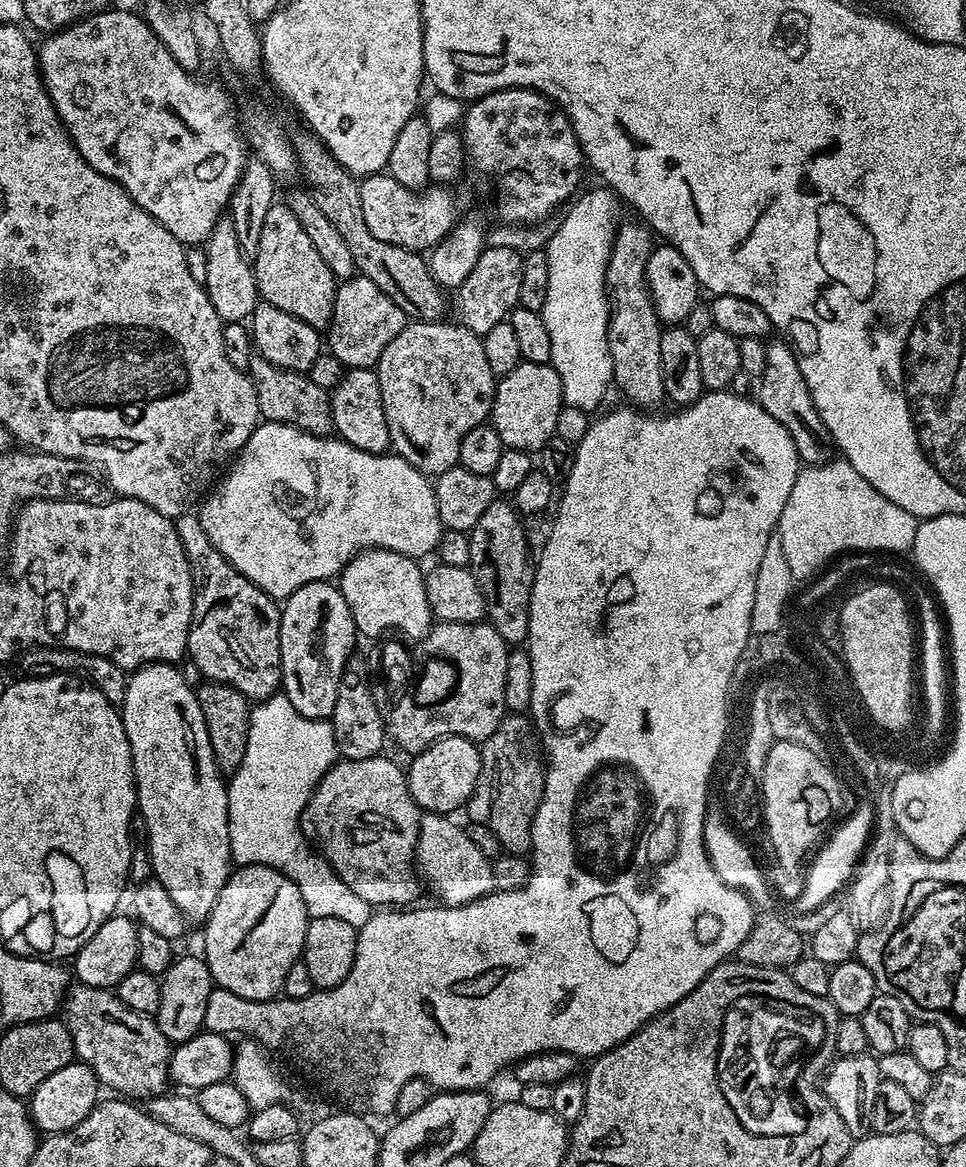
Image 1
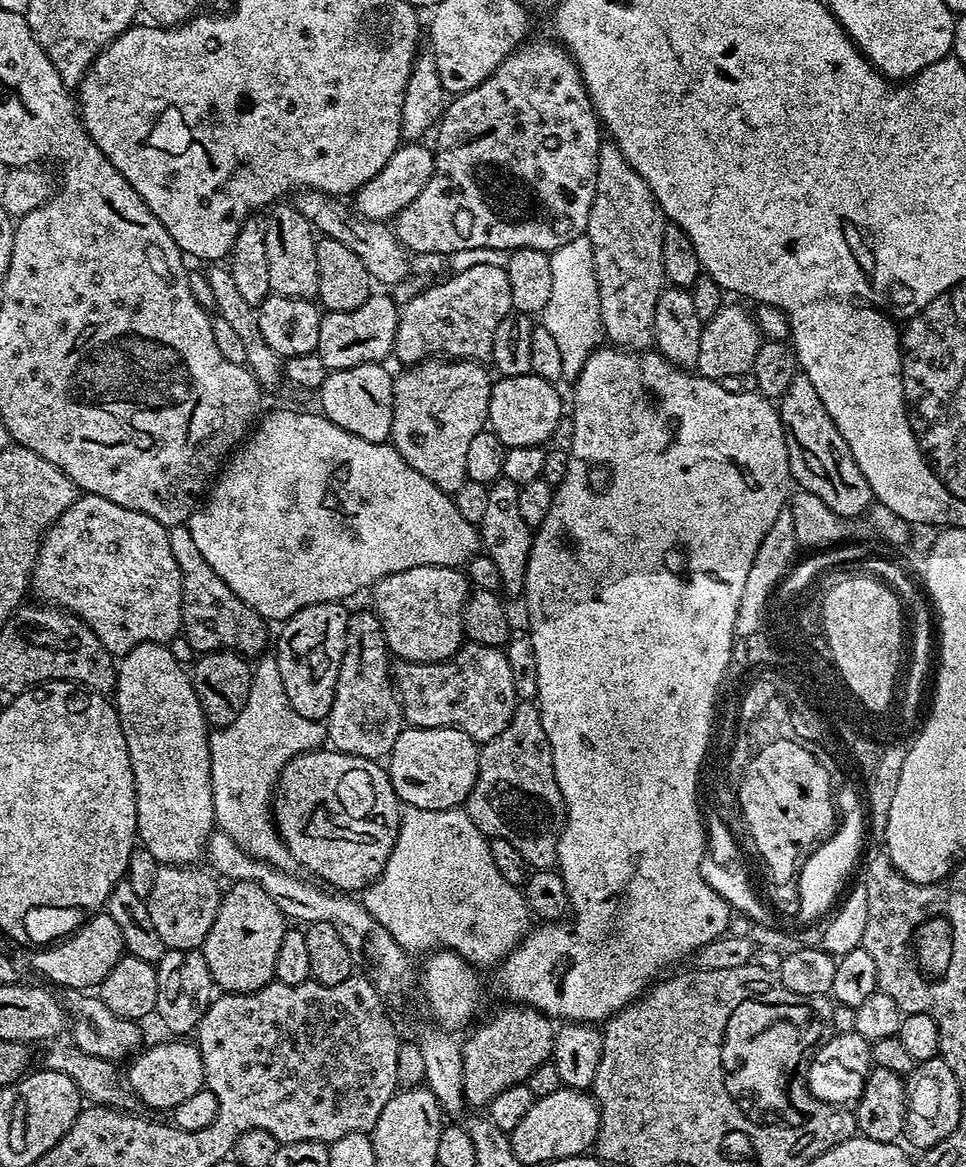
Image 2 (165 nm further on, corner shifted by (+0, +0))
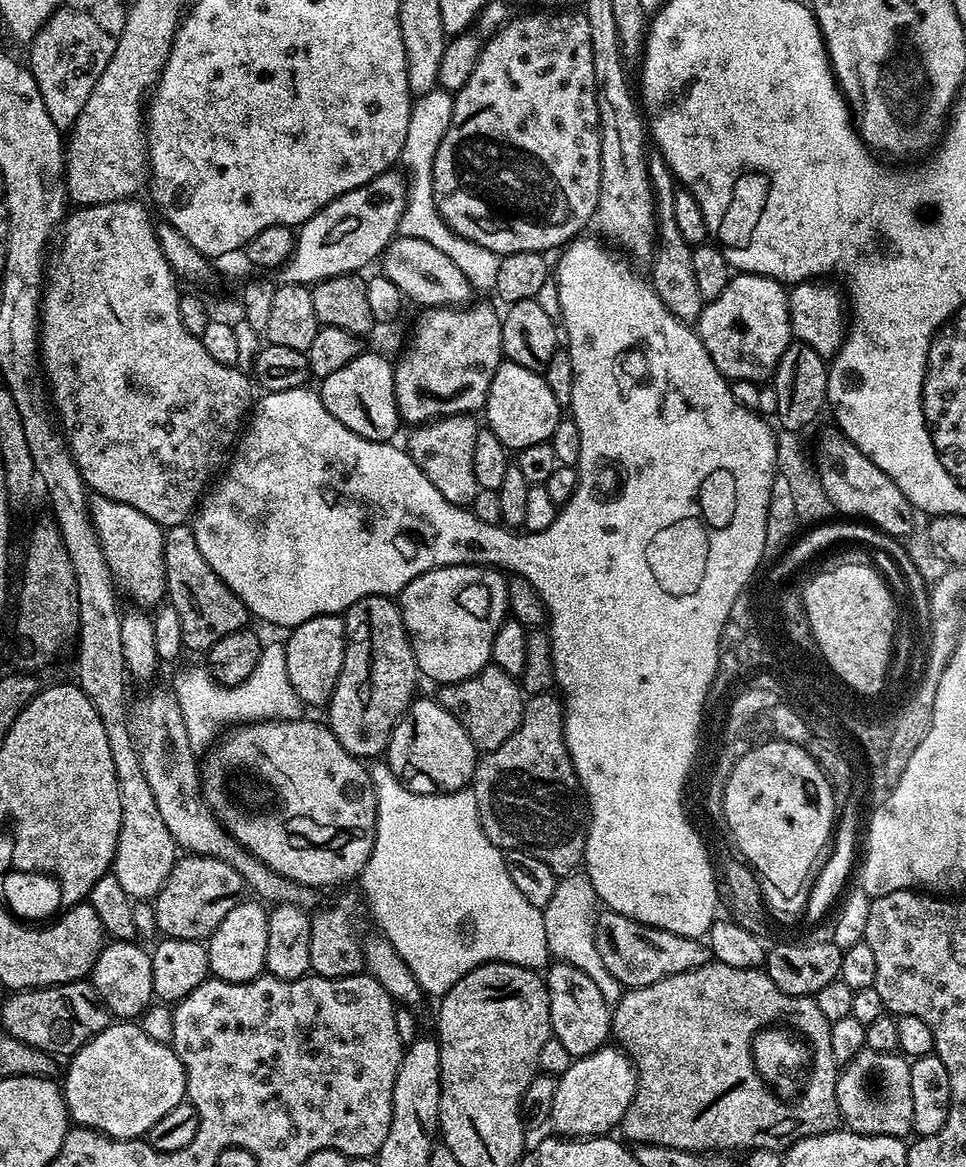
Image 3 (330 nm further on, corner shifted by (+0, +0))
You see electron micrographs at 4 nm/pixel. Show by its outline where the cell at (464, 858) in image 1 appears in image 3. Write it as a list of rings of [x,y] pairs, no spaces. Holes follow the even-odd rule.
[[[387,763],[373,764],[376,765],[371,765],[370,775],[376,791],[376,837],[370,858],[366,862],[364,871],[358,877],[358,885],[360,884],[365,898],[368,899],[368,908],[372,911],[377,926],[380,927],[377,929],[390,941],[394,950],[398,950],[402,962],[406,962],[406,966],[410,966],[410,974],[414,974],[421,993],[428,995],[429,992],[433,998],[444,996],[450,990],[450,986],[454,986],[454,982],[458,982],[458,978],[470,974],[470,970],[474,970],[479,964],[517,964],[523,968],[543,969],[549,963],[550,955],[542,911],[530,906],[530,902],[526,902],[526,898],[522,898],[521,892],[515,888],[514,881],[510,879],[510,874],[506,870],[504,852],[496,848],[494,842],[490,842],[490,838],[486,838],[486,834],[482,830],[478,818],[478,806],[472,791],[468,788],[459,788],[457,792],[443,792],[437,796],[414,794],[398,782],[396,775],[388,769]]]

